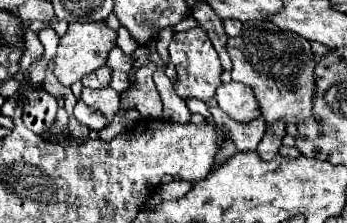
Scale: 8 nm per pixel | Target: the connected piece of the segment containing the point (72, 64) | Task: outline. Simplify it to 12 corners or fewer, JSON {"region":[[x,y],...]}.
{"region":[[69,23],[55,77],[69,87],[107,65],[117,31]]}

